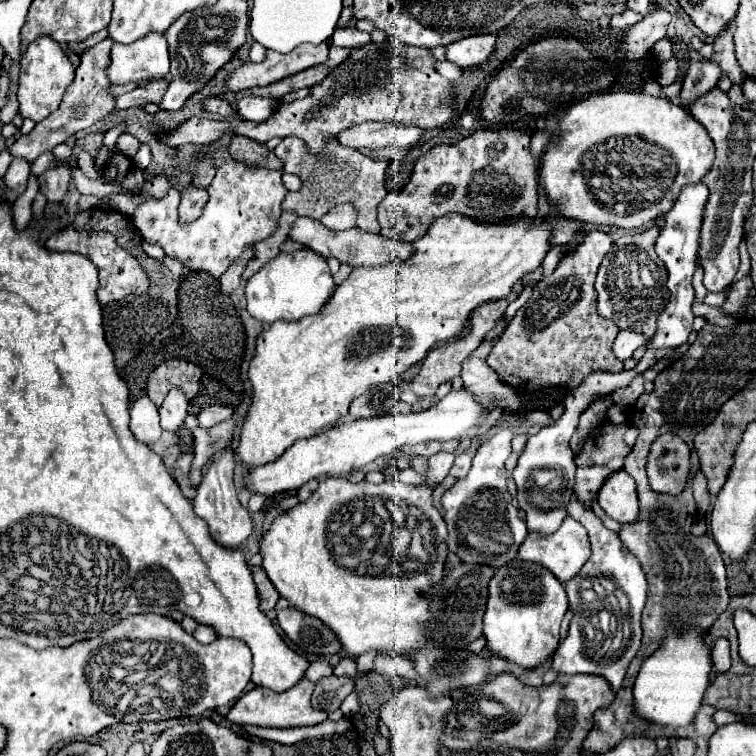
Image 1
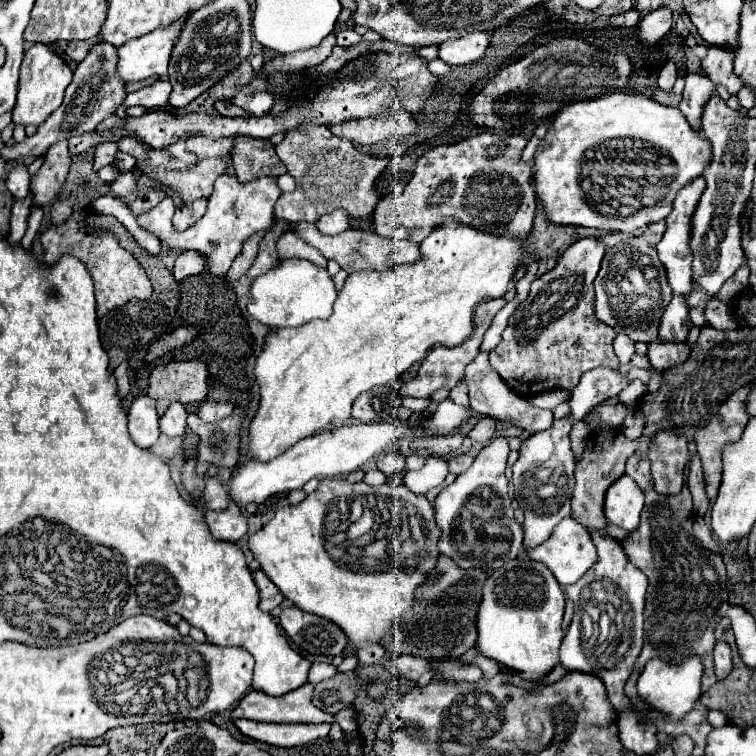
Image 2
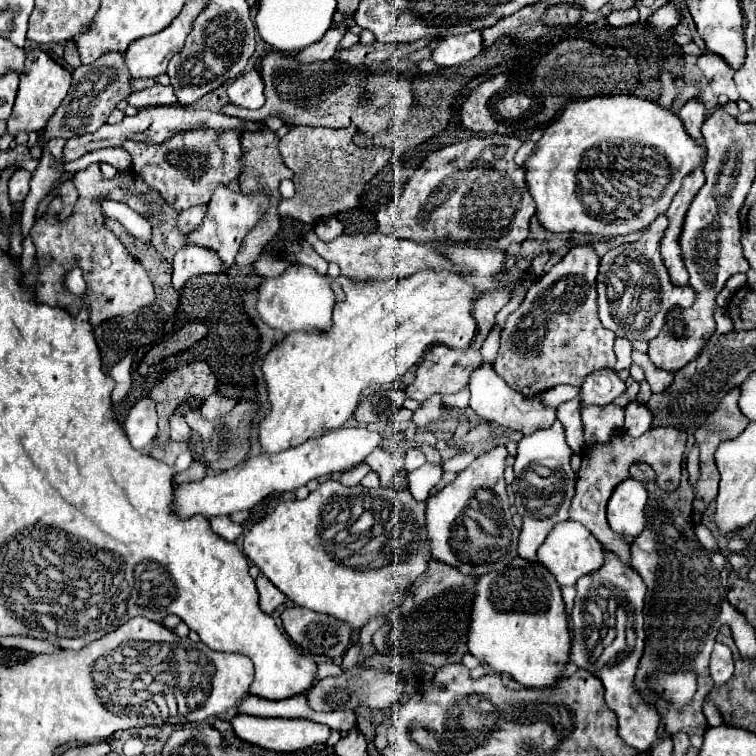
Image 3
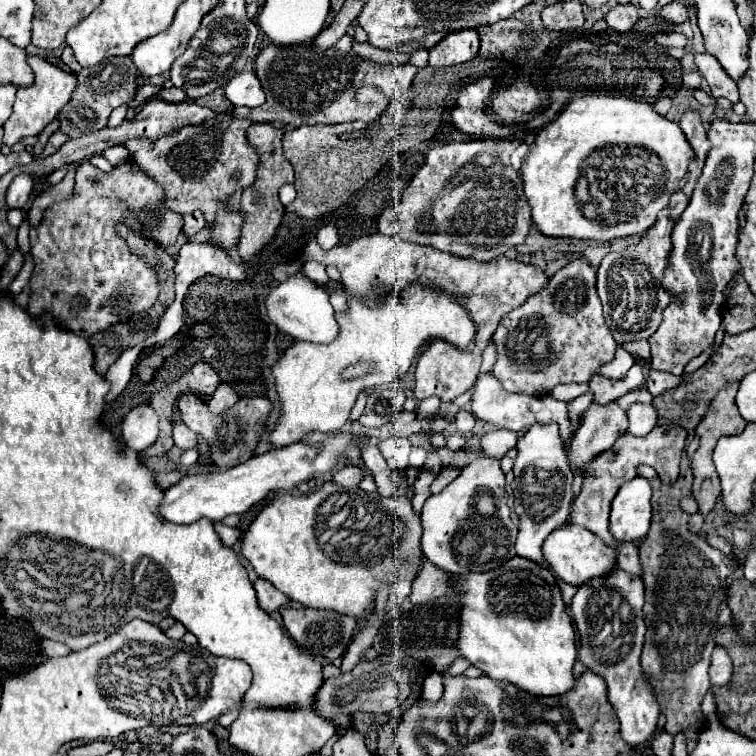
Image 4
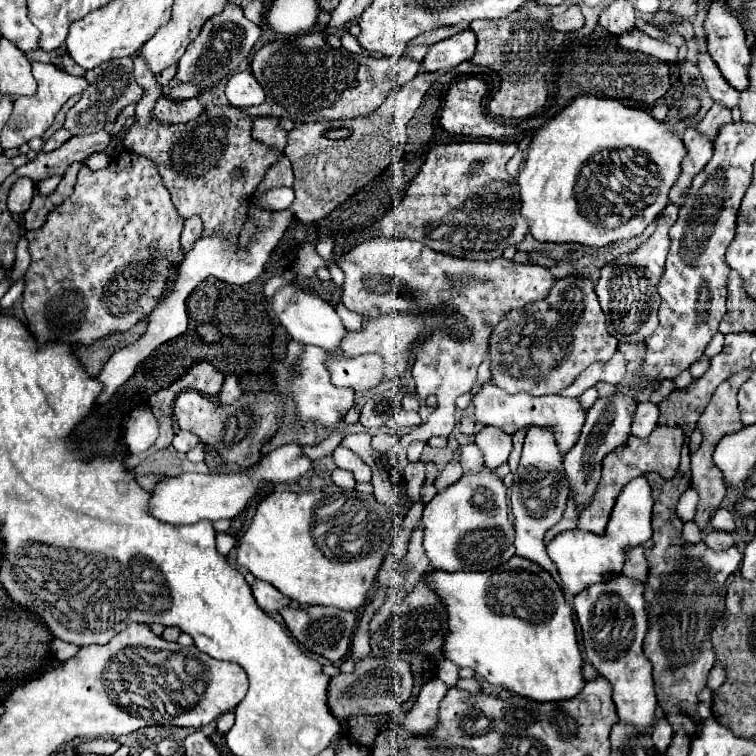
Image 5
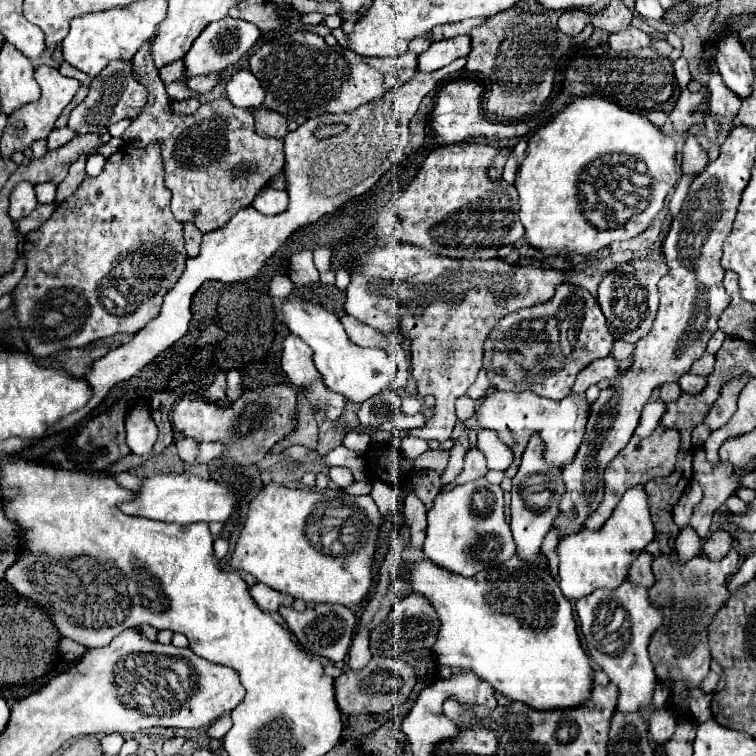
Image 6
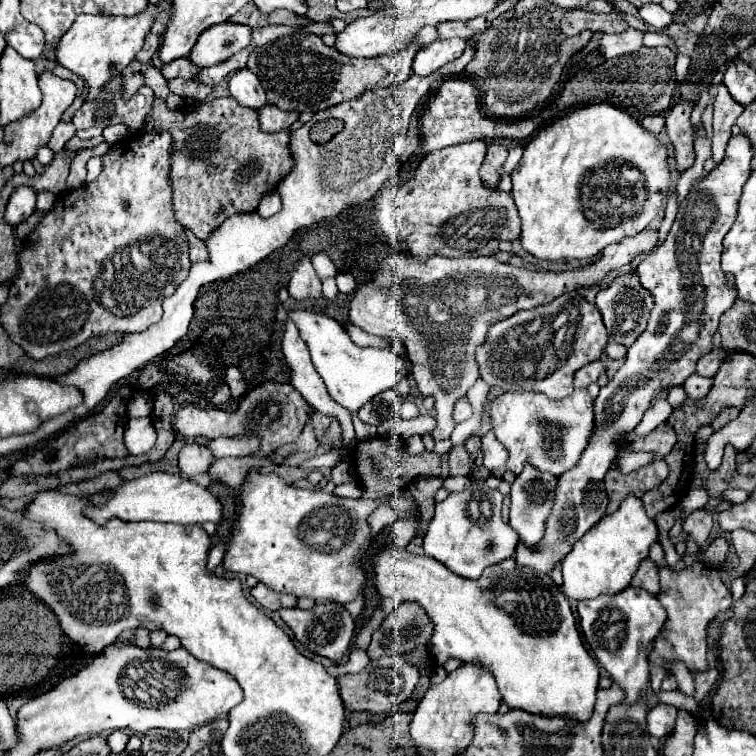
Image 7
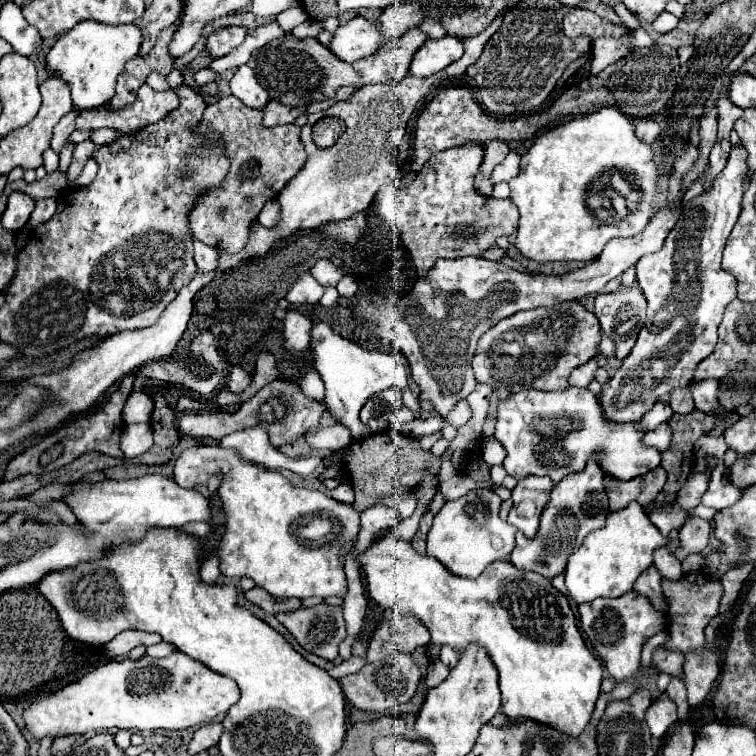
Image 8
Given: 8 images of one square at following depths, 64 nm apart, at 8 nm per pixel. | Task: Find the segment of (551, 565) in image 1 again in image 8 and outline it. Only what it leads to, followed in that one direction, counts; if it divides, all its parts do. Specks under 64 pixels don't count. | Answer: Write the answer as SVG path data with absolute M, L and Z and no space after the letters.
M632 502L624 510L610 512L606 518L606 526L590 532L584 544L574 552L566 566L566 588L570 596L582 604L592 602L600 596L616 598L632 590L636 578L654 564L654 550L666 546L670 538L662 536L658 528L648 520L646 512L638 502Z

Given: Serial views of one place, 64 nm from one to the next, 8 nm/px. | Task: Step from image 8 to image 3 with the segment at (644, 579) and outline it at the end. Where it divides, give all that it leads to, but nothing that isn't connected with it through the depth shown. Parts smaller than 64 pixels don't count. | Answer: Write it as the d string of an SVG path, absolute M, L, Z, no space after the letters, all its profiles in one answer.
M672 426L668 428L652 428L640 438L632 438L628 434L616 434L612 442L608 444L598 444L592 446L584 456L582 456L582 466L580 466L580 478L576 482L576 494L572 498L570 506L570 520L584 524L598 540L600 544L614 552L622 564L630 566L630 544L612 532L612 528L606 522L606 504L614 492L614 488L630 478L630 464L634 462L646 462L654 468L656 482L662 490L674 492L680 484L680 472L682 472L682 456L686 450L686 432L676 430Z

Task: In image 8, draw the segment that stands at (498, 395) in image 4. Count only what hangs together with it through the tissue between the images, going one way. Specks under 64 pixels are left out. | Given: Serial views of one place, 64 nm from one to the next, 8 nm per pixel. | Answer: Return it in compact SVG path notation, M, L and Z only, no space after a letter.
M568 386L560 392L520 390L498 404L498 428L494 438L504 446L504 470L522 480L526 476L550 476L558 484L564 476L584 470L588 460L598 460L606 476L632 480L660 466L660 452L642 444L644 430L640 422L606 420L600 396L588 388Z

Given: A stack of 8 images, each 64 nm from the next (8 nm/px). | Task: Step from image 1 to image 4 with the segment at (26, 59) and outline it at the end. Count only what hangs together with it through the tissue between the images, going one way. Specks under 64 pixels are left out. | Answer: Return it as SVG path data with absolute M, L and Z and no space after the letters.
M30 56L28 58L30 68L34 70L34 86L30 88L20 88L16 92L16 102L14 102L14 112L10 120L6 120L4 126L4 144L14 146L26 136L38 136L62 110L62 106L70 100L72 92L76 90L76 76L70 72L64 72L62 68L56 68L54 64L46 62L40 56Z

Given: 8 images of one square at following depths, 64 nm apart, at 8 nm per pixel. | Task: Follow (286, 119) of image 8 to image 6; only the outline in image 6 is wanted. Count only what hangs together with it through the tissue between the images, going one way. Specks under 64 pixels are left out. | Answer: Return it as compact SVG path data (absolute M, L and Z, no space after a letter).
M258 108L254 110L254 120L256 120L256 132L260 132L262 136L284 138L288 134L288 120L278 112Z

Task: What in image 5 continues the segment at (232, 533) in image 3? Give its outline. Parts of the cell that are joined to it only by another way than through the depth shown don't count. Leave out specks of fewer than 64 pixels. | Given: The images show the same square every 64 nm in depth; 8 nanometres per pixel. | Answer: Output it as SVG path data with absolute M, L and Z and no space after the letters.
M222 532L222 534L218 534L216 536L216 548L218 548L218 552L220 554L228 554L230 550L232 550L232 546L234 546L234 538L230 536L230 534L226 534L226 532Z

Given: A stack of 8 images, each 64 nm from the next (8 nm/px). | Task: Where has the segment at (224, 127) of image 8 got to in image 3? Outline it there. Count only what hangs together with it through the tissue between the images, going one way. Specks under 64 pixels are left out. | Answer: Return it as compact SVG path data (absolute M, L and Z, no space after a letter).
M210 128L178 132L172 140L164 144L144 144L144 142L124 142L124 150L132 156L132 168L146 184L160 192L162 200L176 212L188 210L198 204L208 204L214 190L224 184L230 186L238 182L242 172L242 146L240 130L214 132Z

